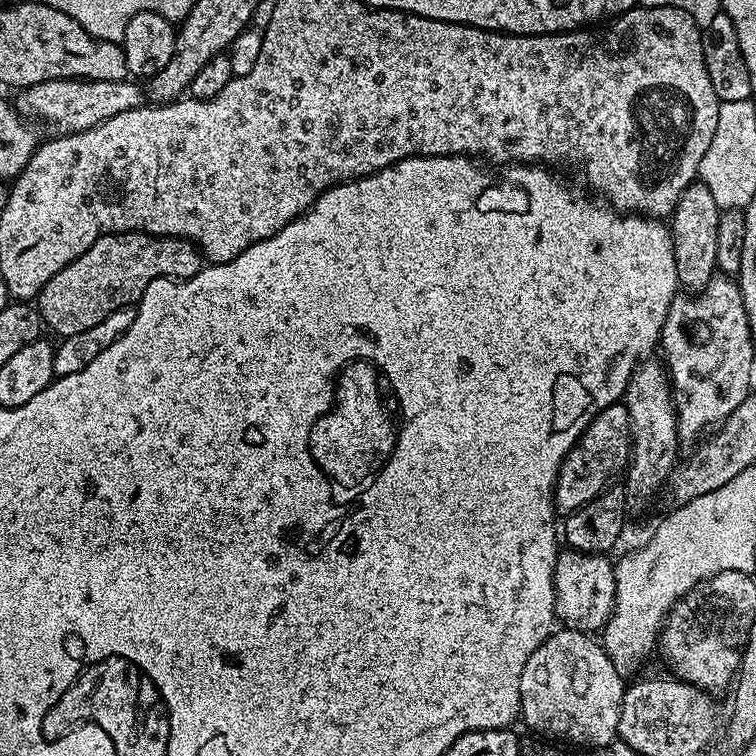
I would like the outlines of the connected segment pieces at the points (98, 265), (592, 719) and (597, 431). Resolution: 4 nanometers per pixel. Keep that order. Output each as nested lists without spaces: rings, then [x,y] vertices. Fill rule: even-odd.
[[[115,232],[100,236],[74,262],[67,264],[46,286],[42,286],[34,304],[45,329],[63,338],[82,334],[90,326],[98,326],[115,310],[140,303],[146,286],[155,280],[189,280],[205,267],[200,249],[189,240],[173,236],[148,236],[145,232]]]
[[[569,628],[555,629],[546,642],[530,654],[519,682],[520,718],[535,735],[559,740],[562,738],[586,748],[604,747],[613,743],[618,733],[619,716],[626,691],[624,678],[617,672],[603,645],[591,634]]]
[[[617,402],[595,416],[590,426],[580,433],[576,445],[568,451],[568,457],[562,462],[556,479],[557,513],[577,512],[584,504],[597,499],[603,493],[600,491],[616,475],[619,477],[629,467],[631,455],[630,414],[625,410],[623,403]]]

